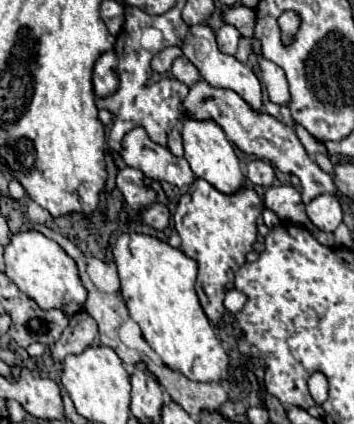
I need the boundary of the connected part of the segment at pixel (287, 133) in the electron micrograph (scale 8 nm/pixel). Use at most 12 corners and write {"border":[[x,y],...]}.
{"border":[[198,80],[182,110],[294,174],[306,202],[338,194],[296,132],[234,90]]}

